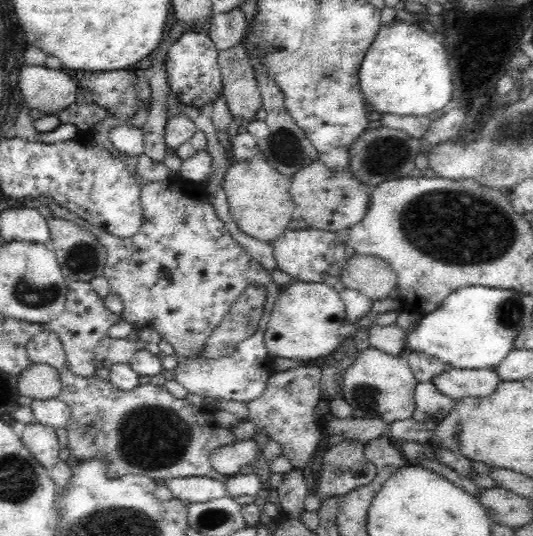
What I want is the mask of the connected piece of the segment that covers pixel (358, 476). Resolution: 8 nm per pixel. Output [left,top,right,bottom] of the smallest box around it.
[305,438,377,511]

